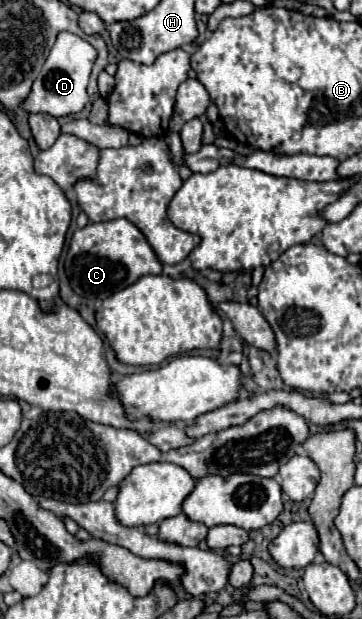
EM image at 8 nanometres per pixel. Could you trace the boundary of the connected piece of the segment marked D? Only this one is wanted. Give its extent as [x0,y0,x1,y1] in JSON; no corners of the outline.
[24,32,96,118]

